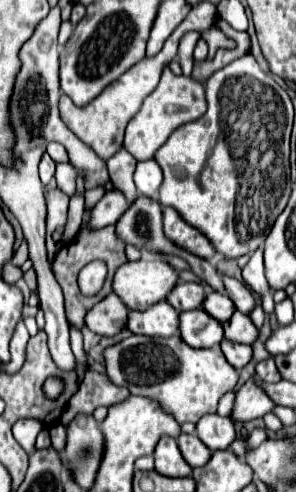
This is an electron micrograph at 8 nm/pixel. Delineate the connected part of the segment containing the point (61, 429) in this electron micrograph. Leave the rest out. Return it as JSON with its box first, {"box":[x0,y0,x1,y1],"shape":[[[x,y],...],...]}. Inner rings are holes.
{"box":[49,424,67,452],"shape":[[[55,424],[55,426],[51,426],[49,434],[51,434],[53,446],[57,446],[59,452],[63,452],[65,450],[65,442],[67,442],[67,430],[65,430],[65,426],[63,424]]]}

